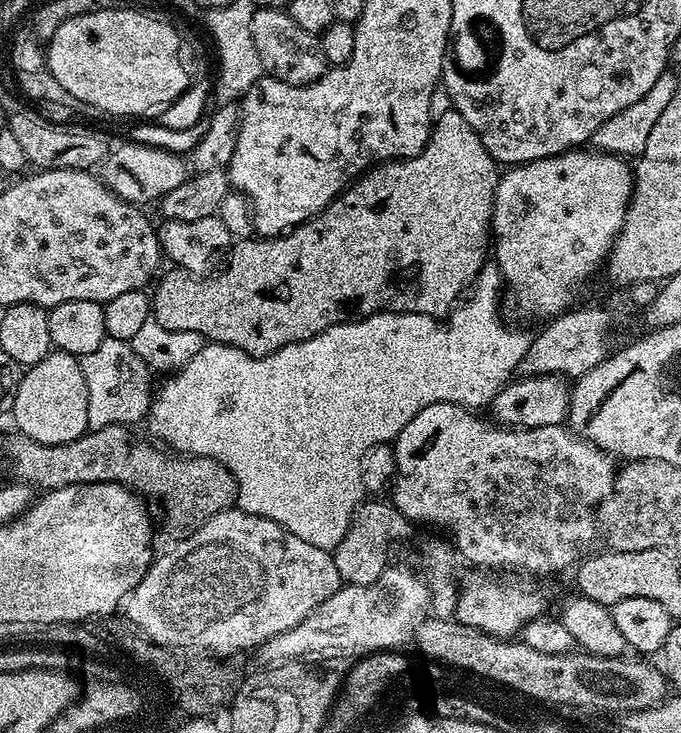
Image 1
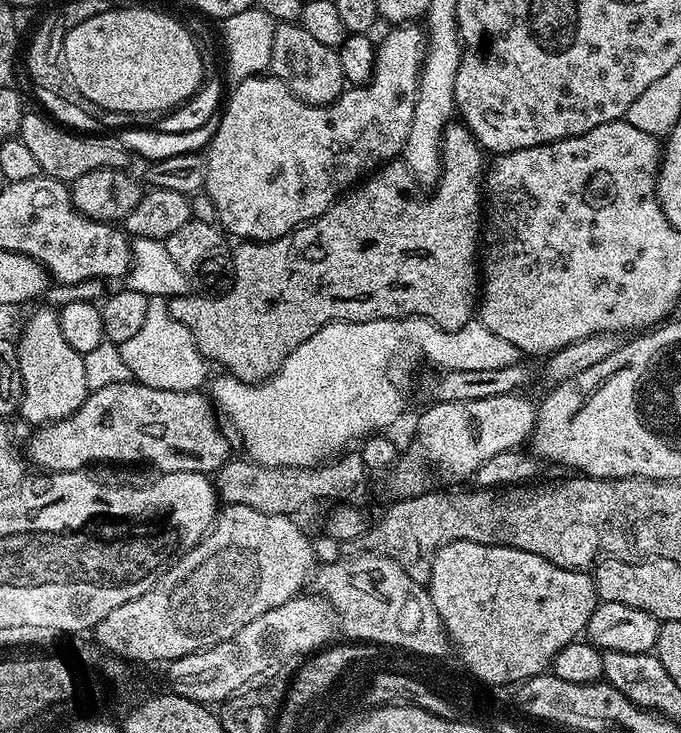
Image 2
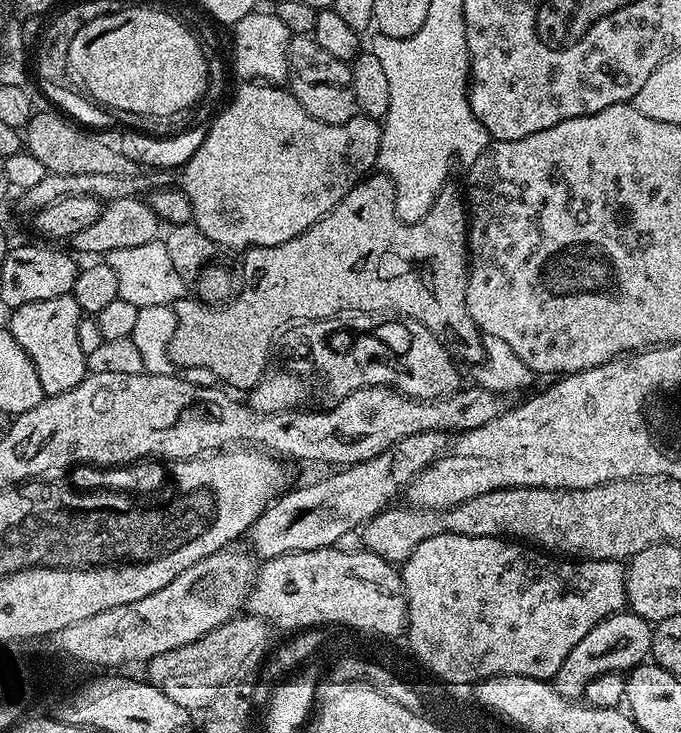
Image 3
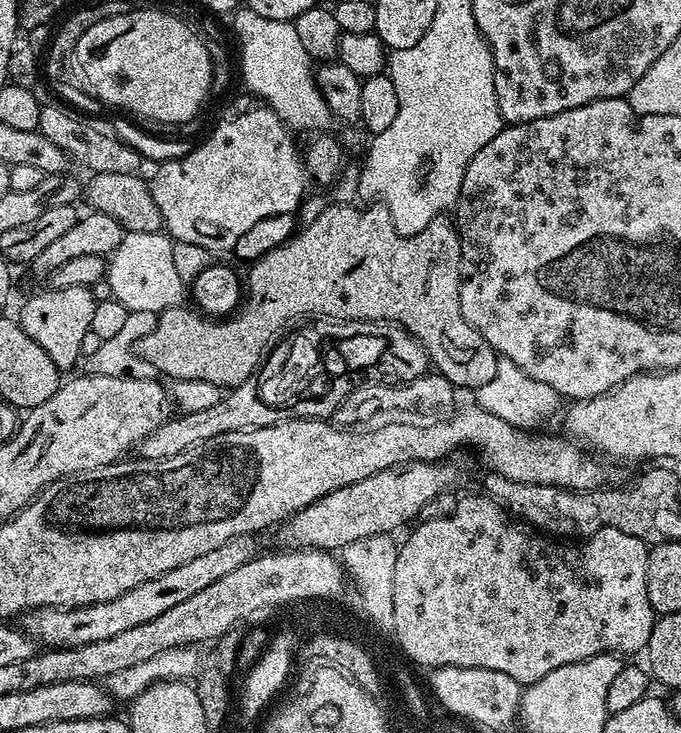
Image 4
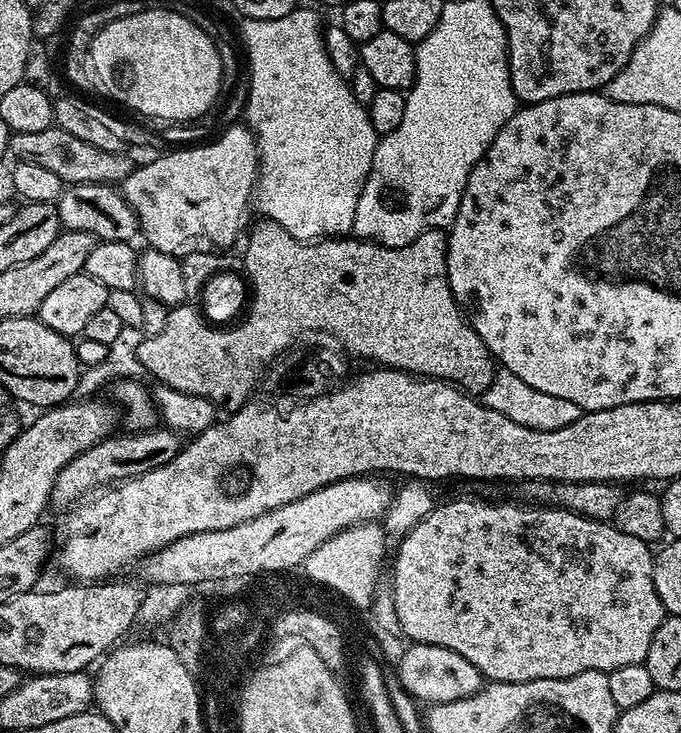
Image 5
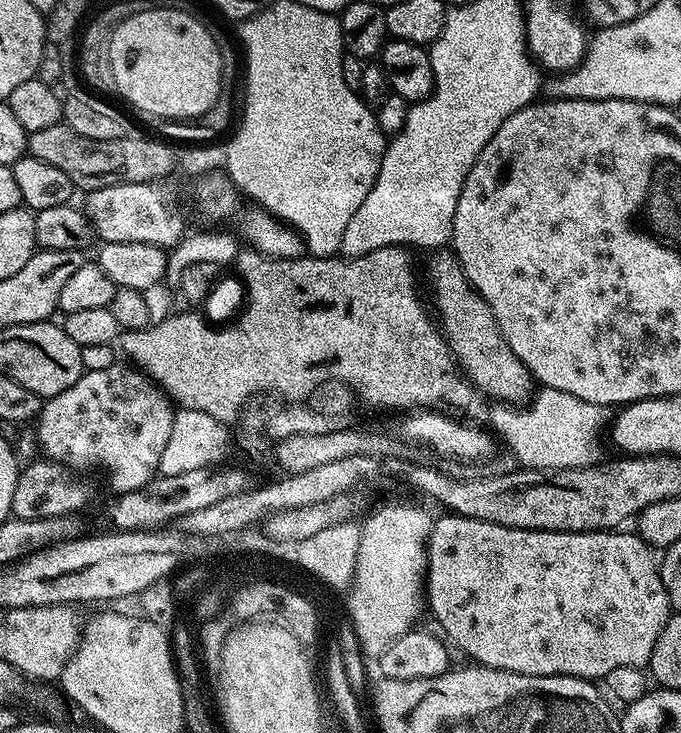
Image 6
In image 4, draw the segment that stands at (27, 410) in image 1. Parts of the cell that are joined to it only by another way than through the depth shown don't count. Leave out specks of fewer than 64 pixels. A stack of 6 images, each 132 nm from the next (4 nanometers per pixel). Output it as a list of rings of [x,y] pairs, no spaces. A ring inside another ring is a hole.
[[[66,286],[65,288],[45,287],[45,292],[29,295],[22,306],[19,318],[22,330],[50,354],[50,362],[61,370],[67,370],[81,363],[82,338],[90,332],[90,321],[94,315],[96,298],[91,288],[86,286]]]

